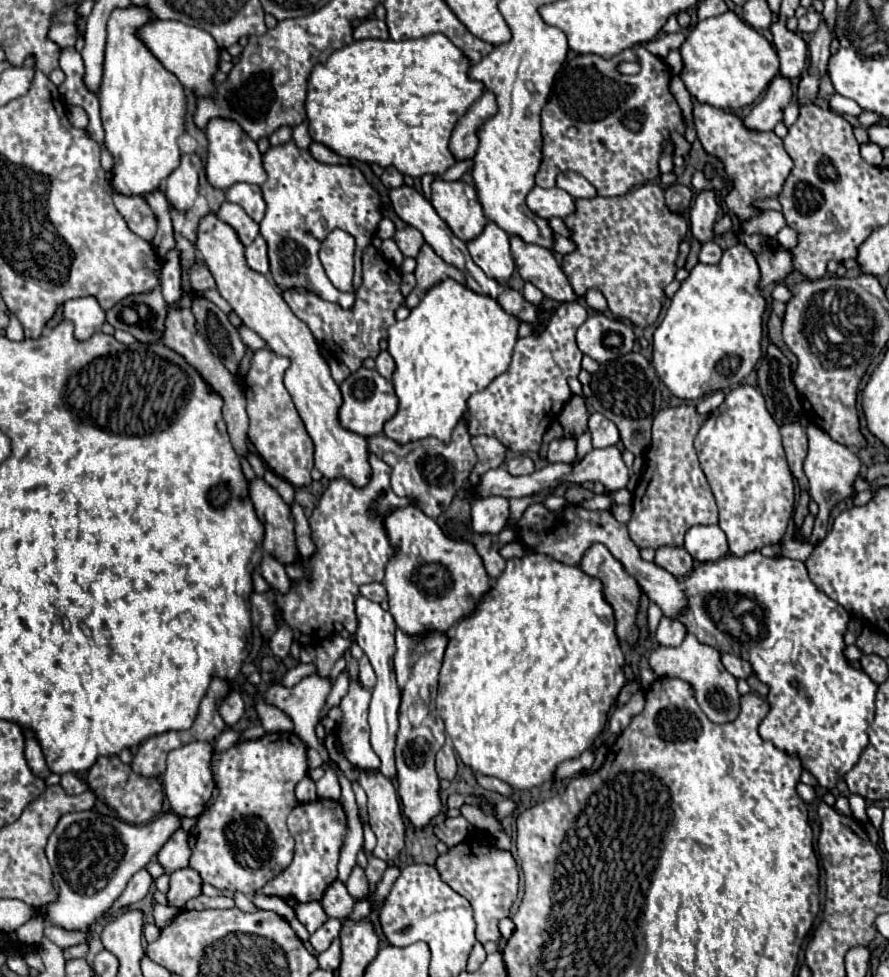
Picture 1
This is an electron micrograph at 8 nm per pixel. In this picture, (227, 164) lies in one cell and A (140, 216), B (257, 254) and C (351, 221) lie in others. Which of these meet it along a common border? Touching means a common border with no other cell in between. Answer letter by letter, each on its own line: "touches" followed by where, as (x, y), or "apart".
A: apart
B: apart
C: touches (264, 169)

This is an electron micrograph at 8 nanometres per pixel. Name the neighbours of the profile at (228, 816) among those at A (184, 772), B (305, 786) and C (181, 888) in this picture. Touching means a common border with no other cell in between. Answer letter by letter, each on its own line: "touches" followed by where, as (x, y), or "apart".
A: touches (211, 768)
B: touches (295, 787)
C: touches (197, 872)

